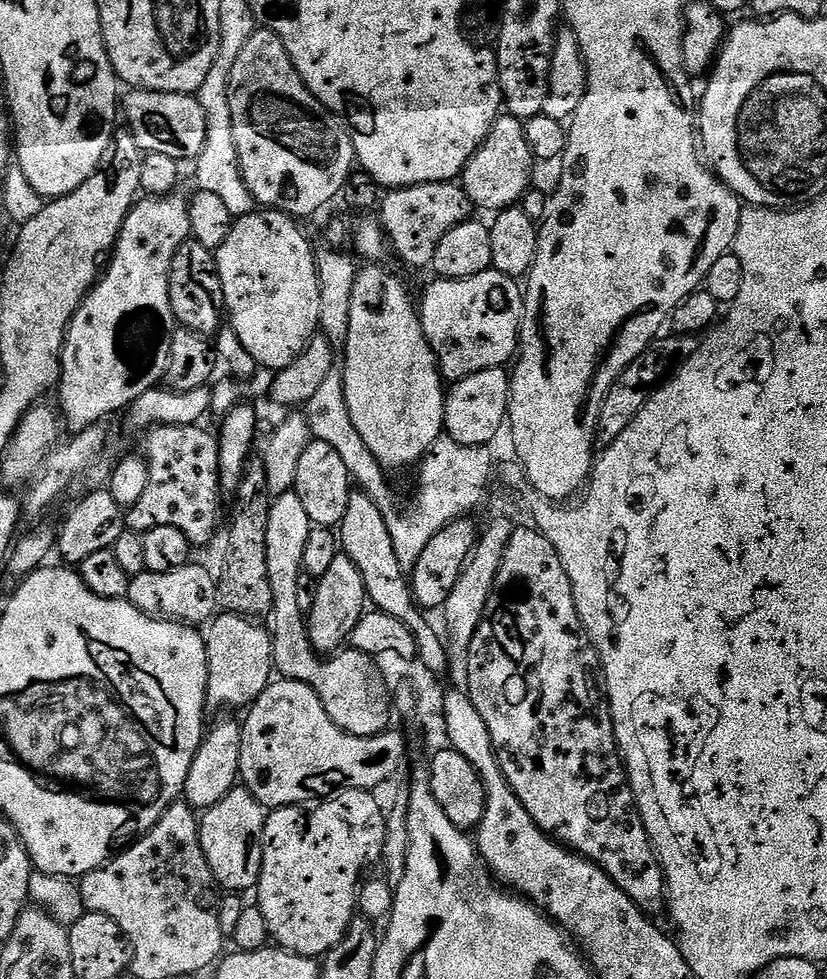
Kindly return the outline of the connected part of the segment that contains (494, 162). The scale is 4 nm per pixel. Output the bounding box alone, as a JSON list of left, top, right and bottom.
[463,114,534,214]

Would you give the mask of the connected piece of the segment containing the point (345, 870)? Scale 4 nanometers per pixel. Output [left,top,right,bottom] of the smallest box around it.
[254,788,387,958]

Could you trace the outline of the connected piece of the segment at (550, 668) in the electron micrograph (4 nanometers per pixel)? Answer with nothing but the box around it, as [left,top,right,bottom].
[468,527,666,914]

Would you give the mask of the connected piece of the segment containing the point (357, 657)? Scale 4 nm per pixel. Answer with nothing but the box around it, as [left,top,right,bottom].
[266,490,394,736]

